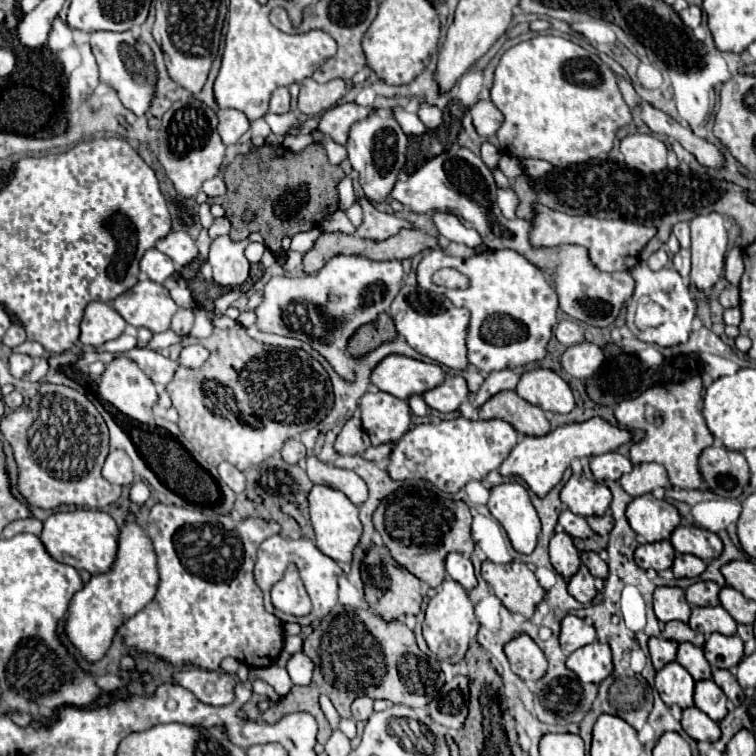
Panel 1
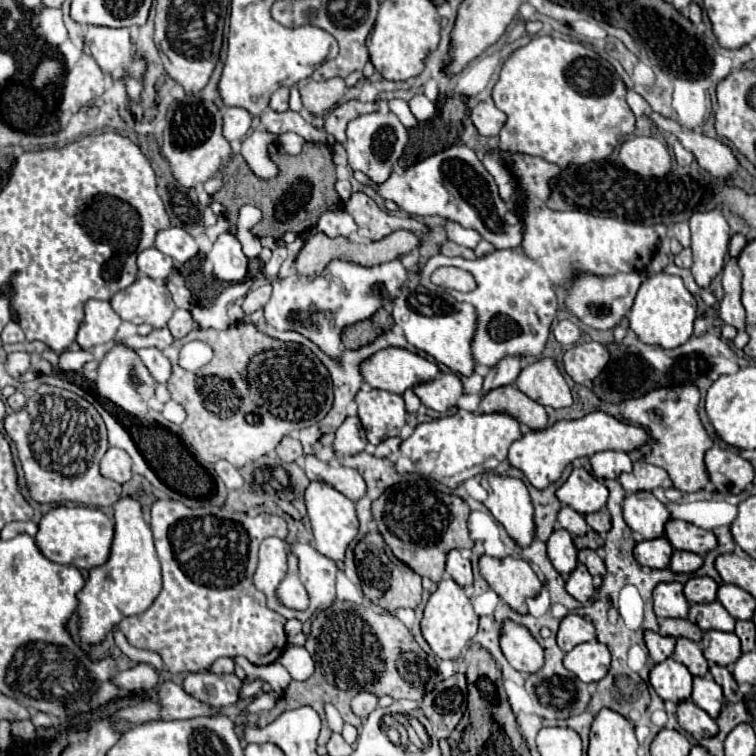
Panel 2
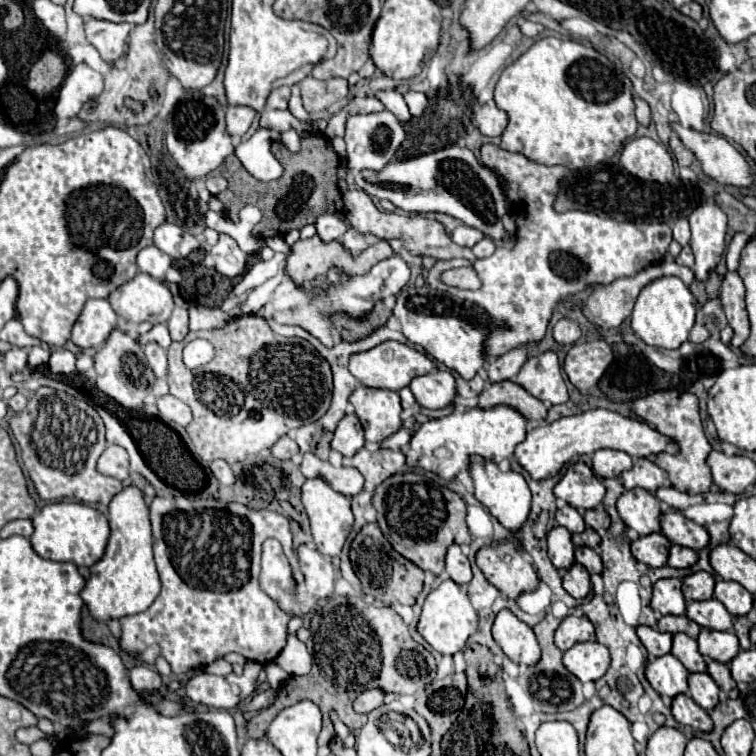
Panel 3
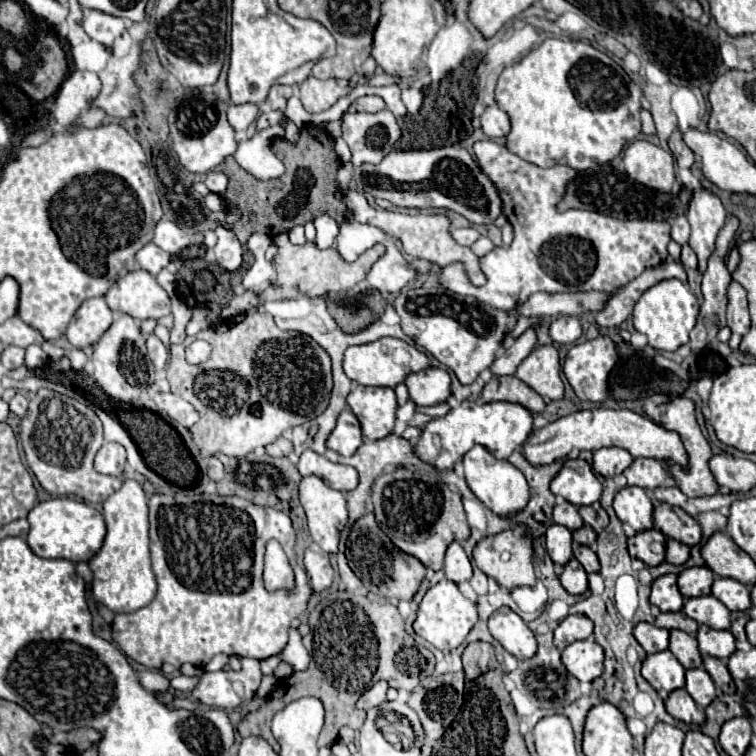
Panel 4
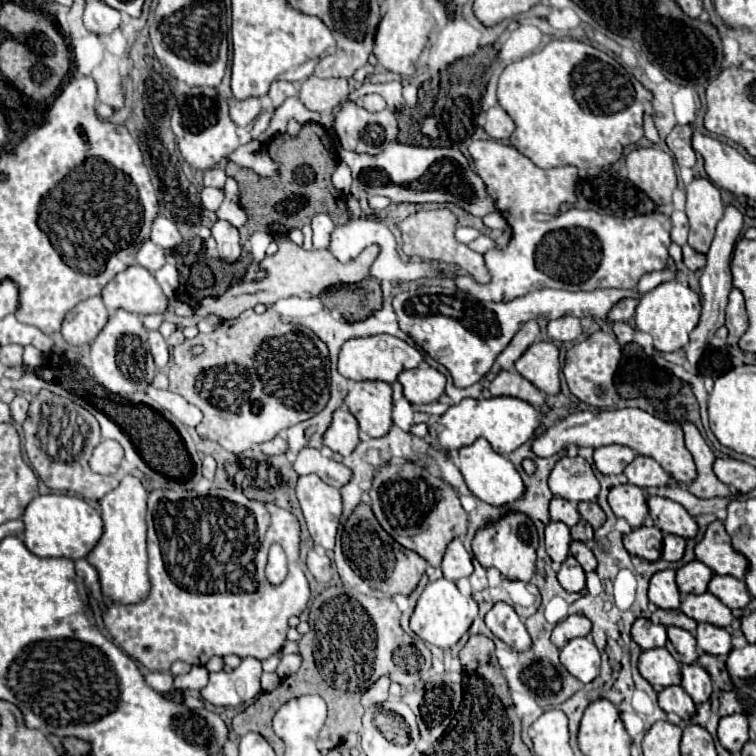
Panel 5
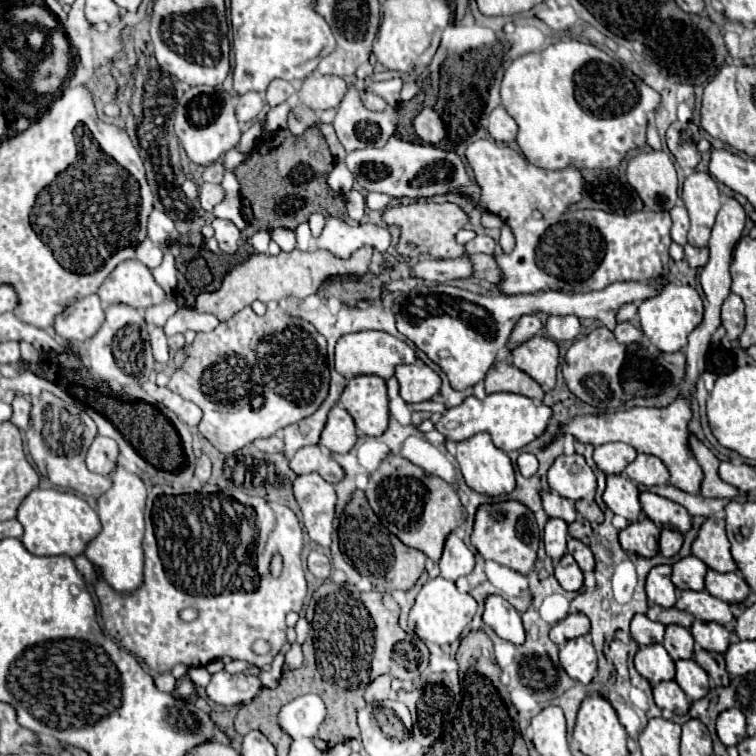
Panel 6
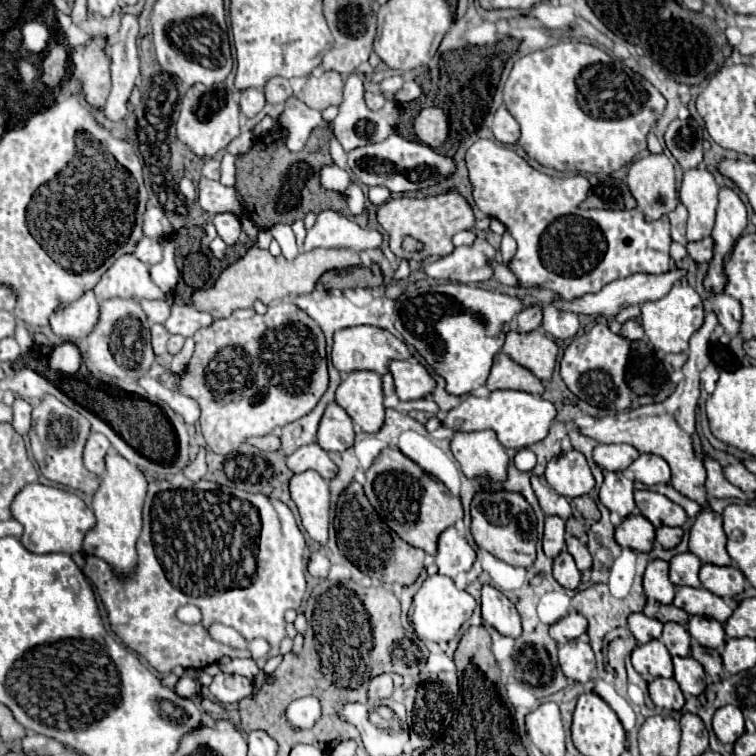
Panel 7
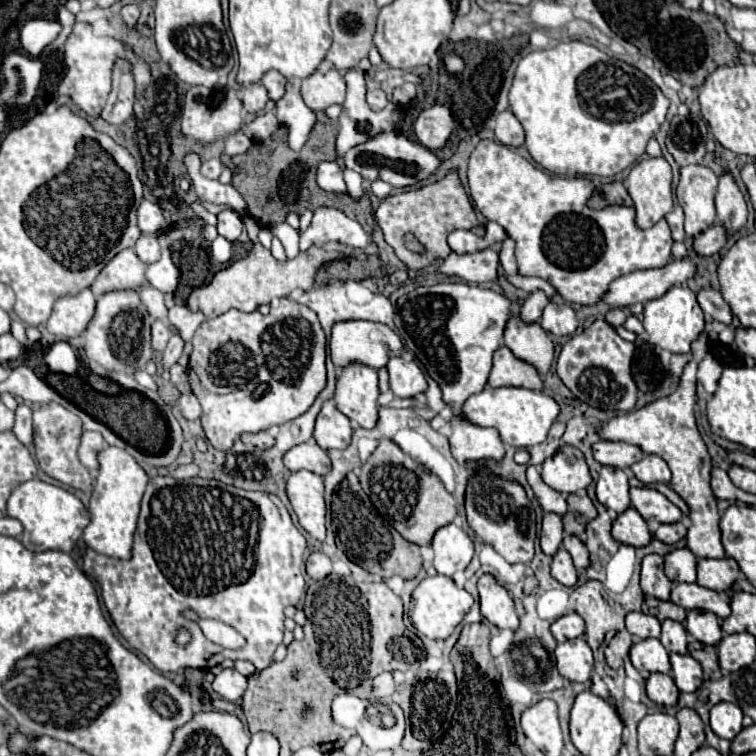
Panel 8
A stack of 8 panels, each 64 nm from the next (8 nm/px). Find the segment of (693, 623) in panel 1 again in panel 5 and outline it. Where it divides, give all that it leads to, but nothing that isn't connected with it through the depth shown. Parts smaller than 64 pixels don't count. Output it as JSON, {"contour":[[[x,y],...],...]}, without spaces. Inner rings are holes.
{"contour":[[[706,592],[706,594],[686,594],[682,600],[680,610],[694,618],[696,622],[708,622],[712,626],[718,628],[728,628],[734,620],[732,612],[728,606],[724,606],[714,594]]]}

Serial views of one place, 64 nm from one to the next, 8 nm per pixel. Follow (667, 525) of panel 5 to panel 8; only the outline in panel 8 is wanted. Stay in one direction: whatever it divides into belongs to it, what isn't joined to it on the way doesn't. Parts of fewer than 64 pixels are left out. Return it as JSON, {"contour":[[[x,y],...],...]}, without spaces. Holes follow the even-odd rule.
{"contour":[[[648,486],[632,488],[630,490],[630,498],[632,498],[632,506],[648,522],[668,522],[668,524],[674,524],[674,522],[680,522],[682,520],[680,508],[674,506],[658,490],[652,490]]]}

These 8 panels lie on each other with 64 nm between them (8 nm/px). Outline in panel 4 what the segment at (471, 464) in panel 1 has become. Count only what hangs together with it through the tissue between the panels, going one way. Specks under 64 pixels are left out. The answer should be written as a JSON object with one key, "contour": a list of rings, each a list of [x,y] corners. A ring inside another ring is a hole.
{"contour":[[[462,402],[458,408],[452,408],[444,418],[434,418],[422,428],[422,434],[414,446],[414,454],[436,470],[446,472],[452,470],[456,462],[462,462],[464,454],[476,444],[482,444],[498,460],[506,460],[514,450],[522,446],[522,442],[526,442],[530,432],[532,414],[524,406],[512,402]],[[436,434],[440,436],[440,442],[436,442]]]}

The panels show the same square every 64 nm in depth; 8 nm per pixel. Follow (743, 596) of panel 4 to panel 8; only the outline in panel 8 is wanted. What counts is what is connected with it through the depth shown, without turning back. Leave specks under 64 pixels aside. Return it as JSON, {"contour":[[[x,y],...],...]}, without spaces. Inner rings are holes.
{"contour":[[[732,558],[724,560],[698,560],[698,584],[710,590],[730,590],[740,578],[740,568]]]}

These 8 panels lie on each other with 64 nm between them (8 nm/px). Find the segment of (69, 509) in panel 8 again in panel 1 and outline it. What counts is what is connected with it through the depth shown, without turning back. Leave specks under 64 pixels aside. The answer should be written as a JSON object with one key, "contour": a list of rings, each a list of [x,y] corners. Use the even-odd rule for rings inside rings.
{"contour":[[[68,510],[68,512],[56,512],[44,522],[44,530],[40,534],[42,544],[46,550],[56,558],[58,562],[70,564],[76,570],[88,570],[90,574],[104,574],[110,572],[116,552],[118,552],[118,536],[120,528],[102,510]]]}

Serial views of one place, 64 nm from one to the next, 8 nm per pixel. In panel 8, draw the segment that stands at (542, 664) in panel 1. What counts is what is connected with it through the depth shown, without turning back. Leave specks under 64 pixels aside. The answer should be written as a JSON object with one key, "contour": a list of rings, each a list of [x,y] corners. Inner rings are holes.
{"contour":[[[490,574],[480,576],[478,580],[478,592],[480,592],[480,608],[482,616],[492,622],[494,626],[516,630],[518,628],[518,616],[514,610],[514,602],[504,586],[500,586]]]}

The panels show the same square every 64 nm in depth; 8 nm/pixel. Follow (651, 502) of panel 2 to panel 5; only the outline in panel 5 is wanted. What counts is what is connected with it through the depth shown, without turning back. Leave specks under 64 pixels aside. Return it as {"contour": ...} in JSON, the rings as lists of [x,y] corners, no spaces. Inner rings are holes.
{"contour":[[[634,484],[614,486],[608,494],[608,502],[618,518],[624,518],[632,528],[640,528],[648,518],[648,502],[642,488]]]}

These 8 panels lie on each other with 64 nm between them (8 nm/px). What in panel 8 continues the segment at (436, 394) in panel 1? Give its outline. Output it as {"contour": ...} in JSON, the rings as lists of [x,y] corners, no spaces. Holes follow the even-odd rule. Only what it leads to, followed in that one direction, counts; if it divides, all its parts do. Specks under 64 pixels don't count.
{"contour":[[[404,356],[390,358],[386,368],[390,372],[390,388],[398,398],[412,398],[428,388],[426,376],[414,360],[408,360]]]}

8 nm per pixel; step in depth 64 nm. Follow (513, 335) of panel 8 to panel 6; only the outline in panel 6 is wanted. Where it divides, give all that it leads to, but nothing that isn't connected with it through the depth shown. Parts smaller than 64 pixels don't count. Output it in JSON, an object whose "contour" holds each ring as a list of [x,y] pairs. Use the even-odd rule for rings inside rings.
{"contour":[[[532,338],[514,350],[510,364],[534,378],[544,390],[556,386],[556,368],[558,368],[558,346],[550,338]]]}

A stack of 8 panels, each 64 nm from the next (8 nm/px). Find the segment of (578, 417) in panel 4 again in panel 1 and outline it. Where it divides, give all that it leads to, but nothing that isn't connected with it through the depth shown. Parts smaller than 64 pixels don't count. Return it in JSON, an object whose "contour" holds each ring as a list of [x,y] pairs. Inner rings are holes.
{"contour":[[[590,418],[586,422],[580,424],[568,424],[568,426],[560,426],[556,430],[552,430],[546,436],[520,436],[522,440],[512,448],[510,456],[500,464],[498,472],[502,476],[518,476],[522,478],[530,490],[544,498],[560,480],[564,470],[570,466],[570,462],[574,458],[584,458],[584,456],[598,456],[598,454],[606,454],[610,450],[616,450],[618,446],[622,446],[624,442],[630,440],[630,432],[622,430],[618,426],[608,424],[602,418]]]}

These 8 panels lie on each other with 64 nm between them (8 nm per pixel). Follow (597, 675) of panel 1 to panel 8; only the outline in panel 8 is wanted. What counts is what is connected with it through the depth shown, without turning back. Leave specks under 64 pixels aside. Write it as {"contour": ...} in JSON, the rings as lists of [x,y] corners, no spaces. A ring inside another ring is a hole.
{"contour":[[[578,636],[570,642],[558,644],[556,648],[556,666],[566,680],[586,682],[594,668],[594,658],[584,636]]]}

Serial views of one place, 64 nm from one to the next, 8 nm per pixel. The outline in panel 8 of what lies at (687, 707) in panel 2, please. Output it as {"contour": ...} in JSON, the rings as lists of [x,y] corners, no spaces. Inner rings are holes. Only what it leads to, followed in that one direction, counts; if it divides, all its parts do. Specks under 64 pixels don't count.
{"contour":[[[650,674],[646,680],[646,692],[648,698],[660,706],[676,706],[680,698],[680,690],[670,674]]]}

